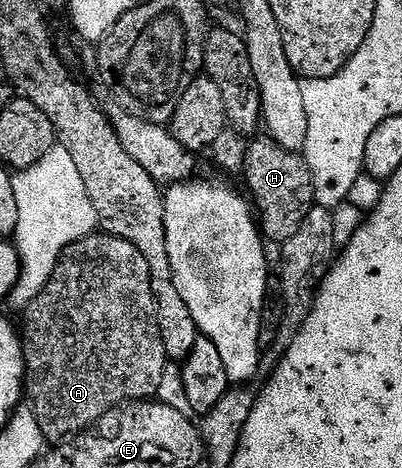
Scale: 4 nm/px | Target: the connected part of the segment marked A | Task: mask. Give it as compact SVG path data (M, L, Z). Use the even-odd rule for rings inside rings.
M95 232L89 234L87 238L81 238L79 242L73 242L70 247L63 250L48 284L44 284L44 292L40 292L40 296L36 296L36 300L32 300L32 304L26 306L21 318L22 355L26 361L24 398L30 409L33 410L36 420L40 424L40 432L47 443L65 444L94 428L94 425L105 414L112 413L111 415L113 415L115 411L127 404L153 399L157 395L154 393L162 386L162 377L166 374L168 359L162 337L158 331L158 307L154 304L148 260L144 260L144 256L140 256L140 252L132 244L128 244L128 240L120 240L105 232Z

